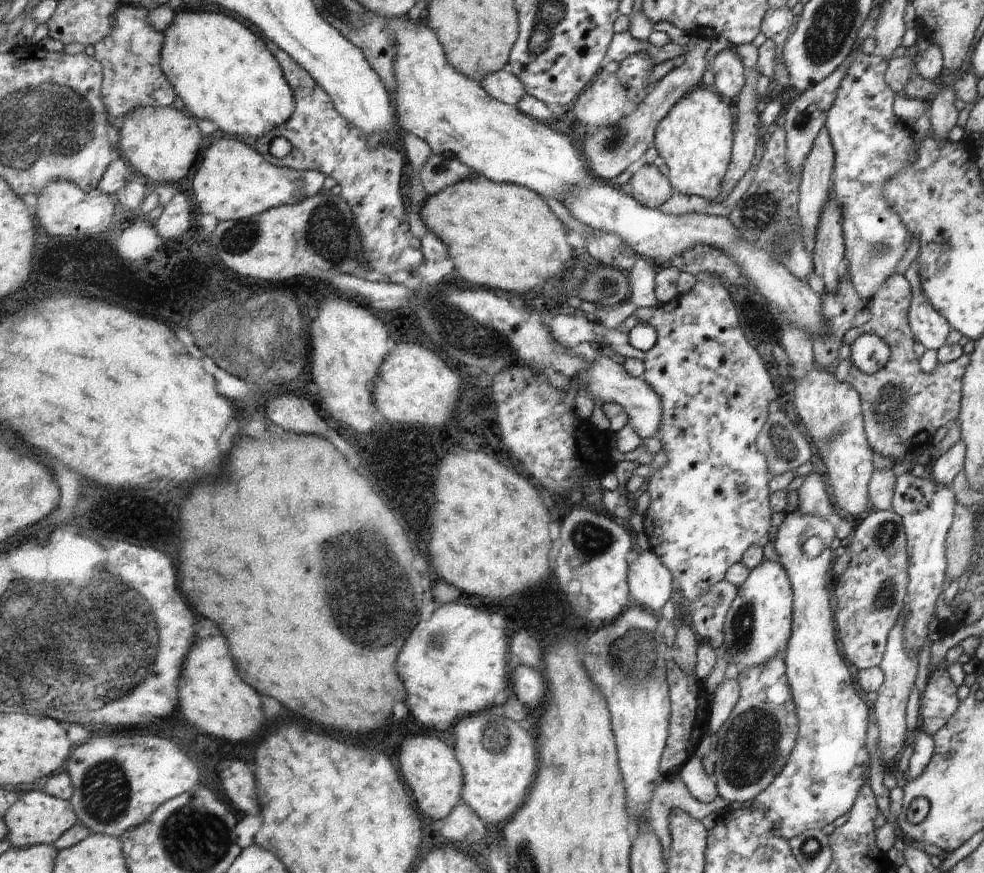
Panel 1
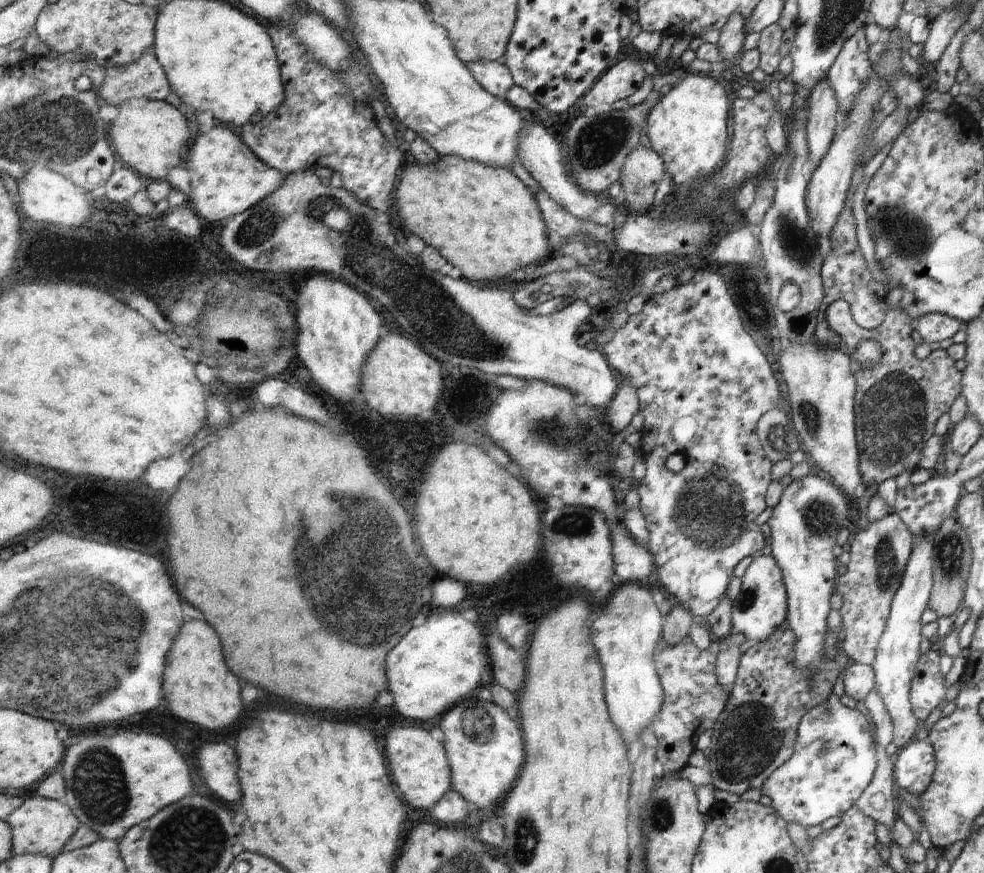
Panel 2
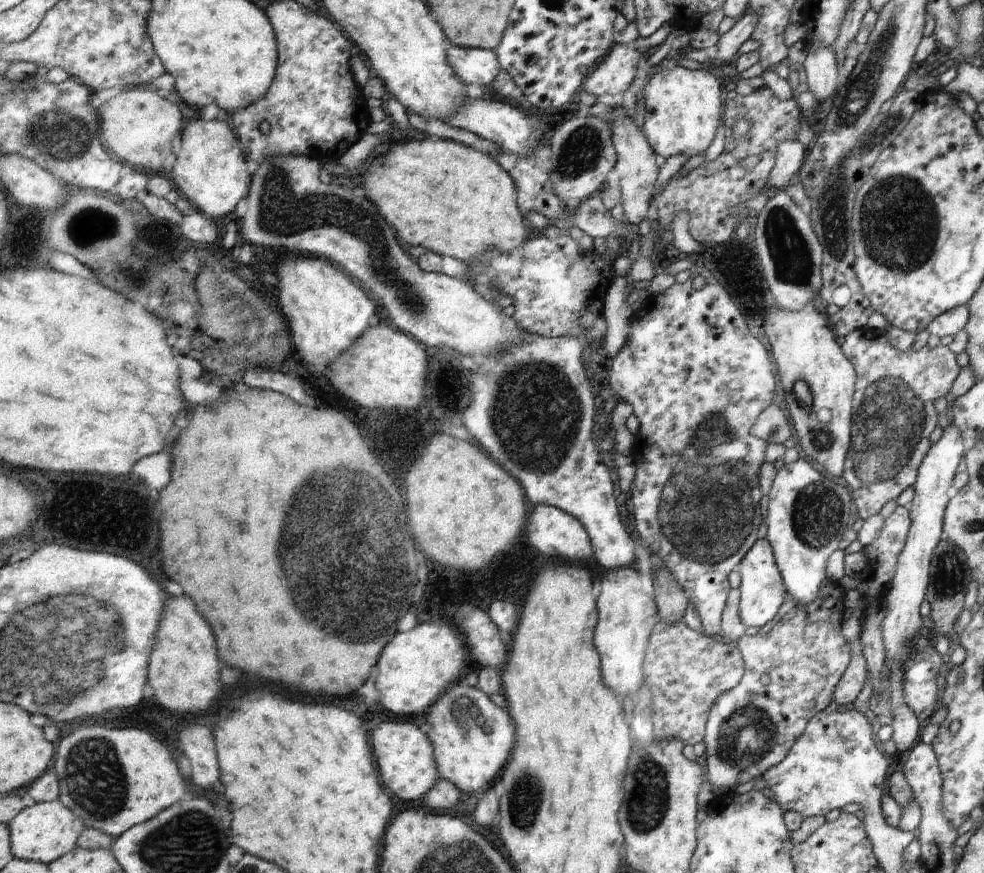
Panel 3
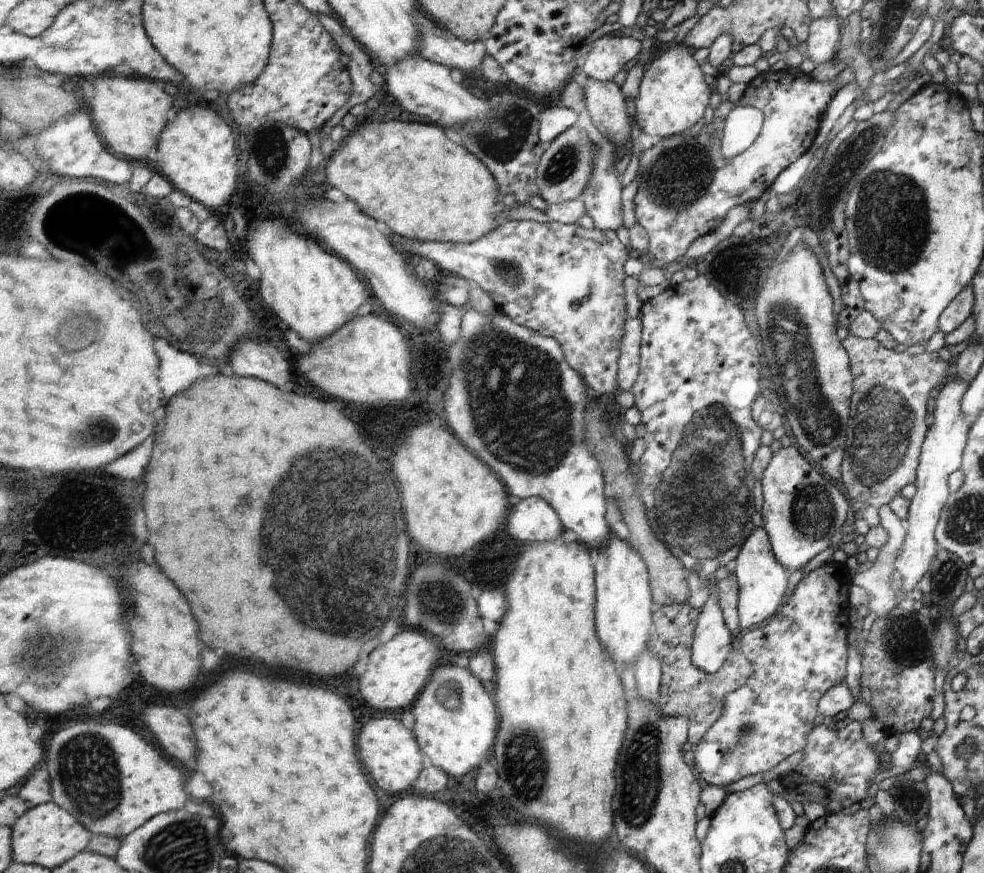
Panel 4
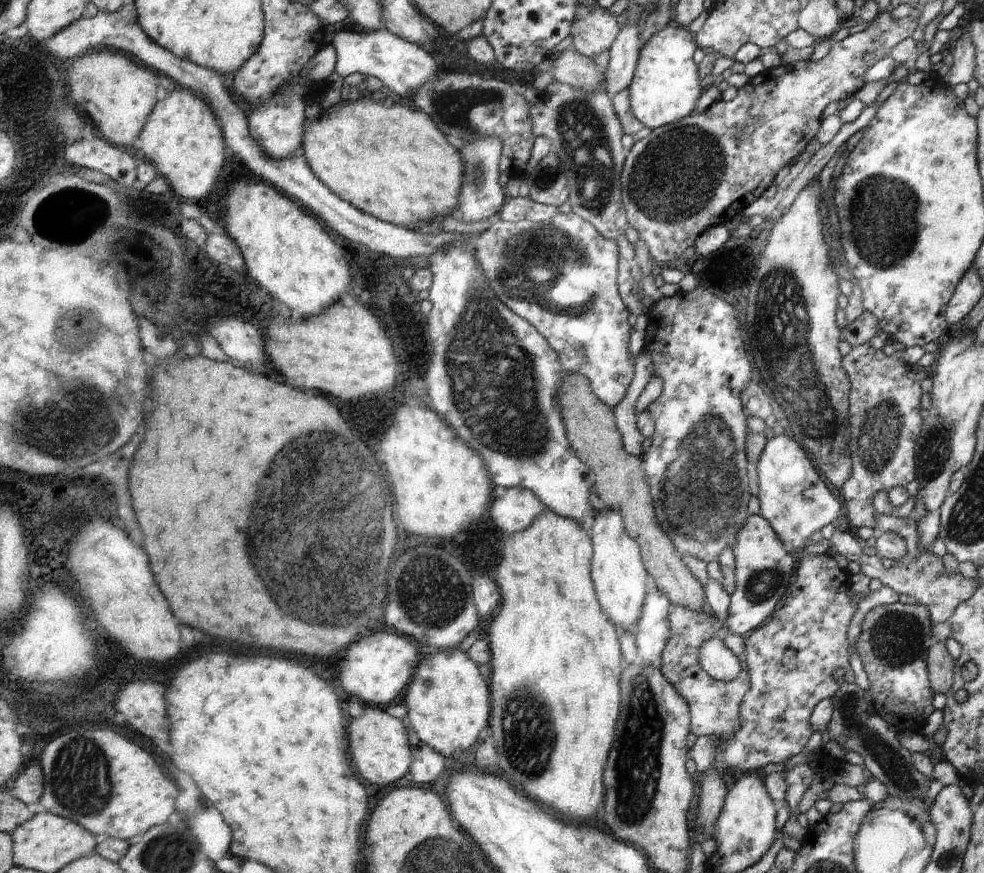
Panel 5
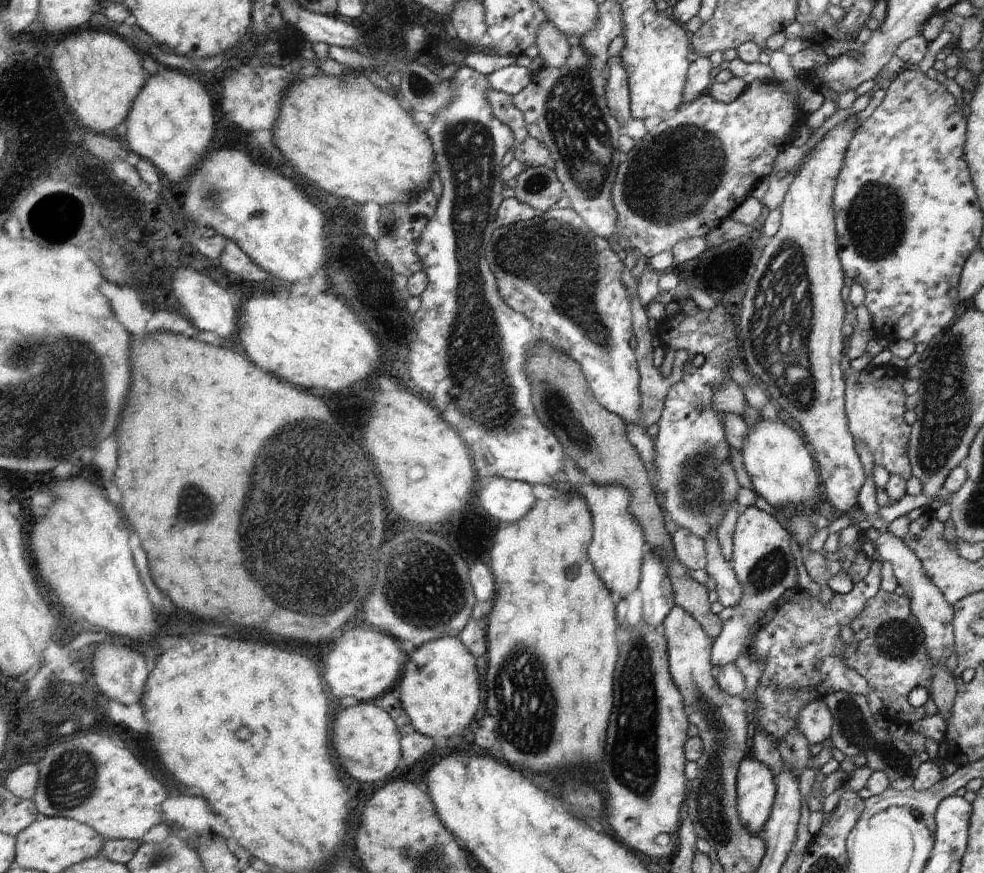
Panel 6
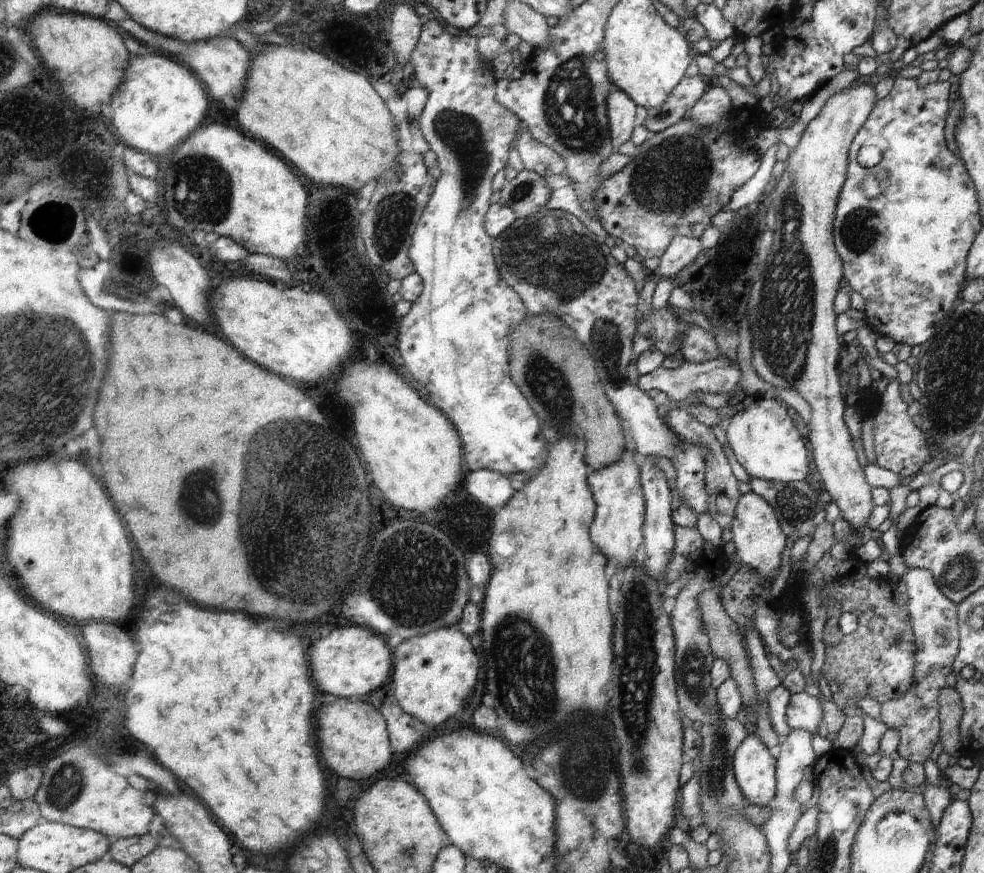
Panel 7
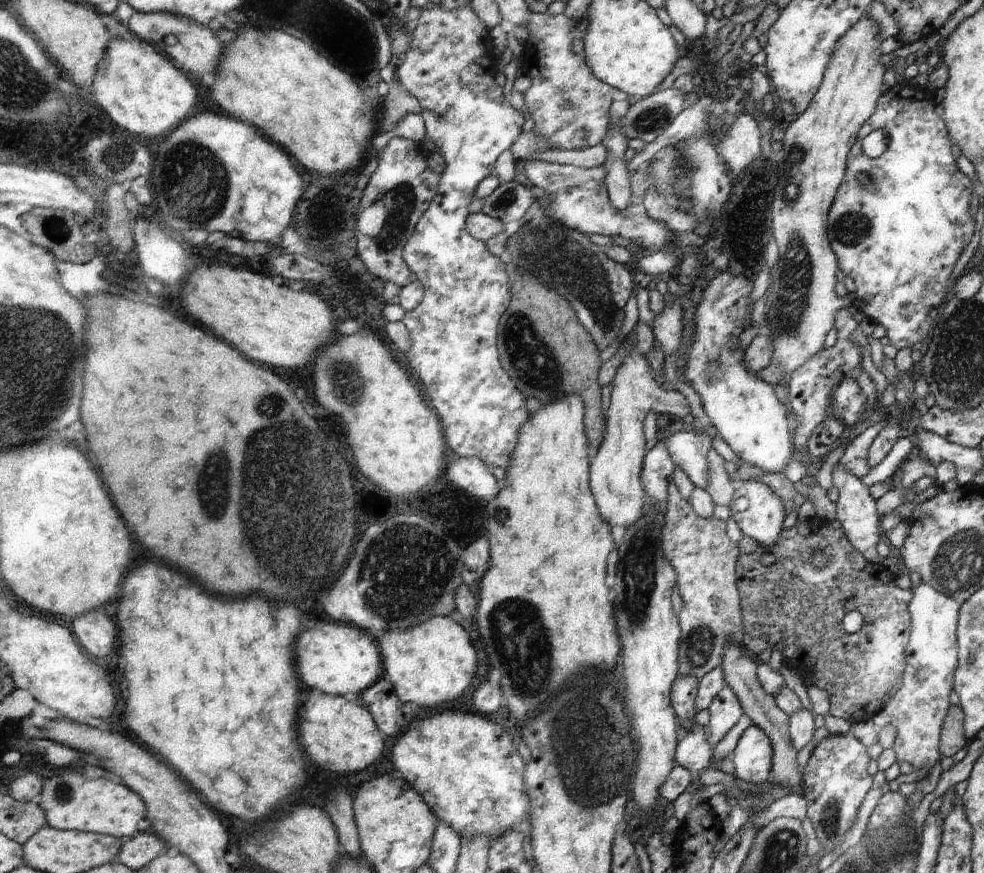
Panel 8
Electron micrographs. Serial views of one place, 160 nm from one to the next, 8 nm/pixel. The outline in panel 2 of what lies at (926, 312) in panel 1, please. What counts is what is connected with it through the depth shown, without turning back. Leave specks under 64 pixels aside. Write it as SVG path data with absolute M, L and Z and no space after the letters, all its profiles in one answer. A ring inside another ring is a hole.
M924 314L914 320L916 331L926 343L942 342L953 337L964 325L952 316Z

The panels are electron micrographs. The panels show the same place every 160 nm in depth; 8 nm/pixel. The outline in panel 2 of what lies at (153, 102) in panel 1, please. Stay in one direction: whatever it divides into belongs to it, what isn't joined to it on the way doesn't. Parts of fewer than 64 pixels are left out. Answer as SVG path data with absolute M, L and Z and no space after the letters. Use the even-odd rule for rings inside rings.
M154 46L147 53L129 67L112 67L107 72L106 80L100 87L104 102L119 107L122 102L132 99L150 99L153 101L165 101L172 94L173 84L165 66L160 62L157 48Z

